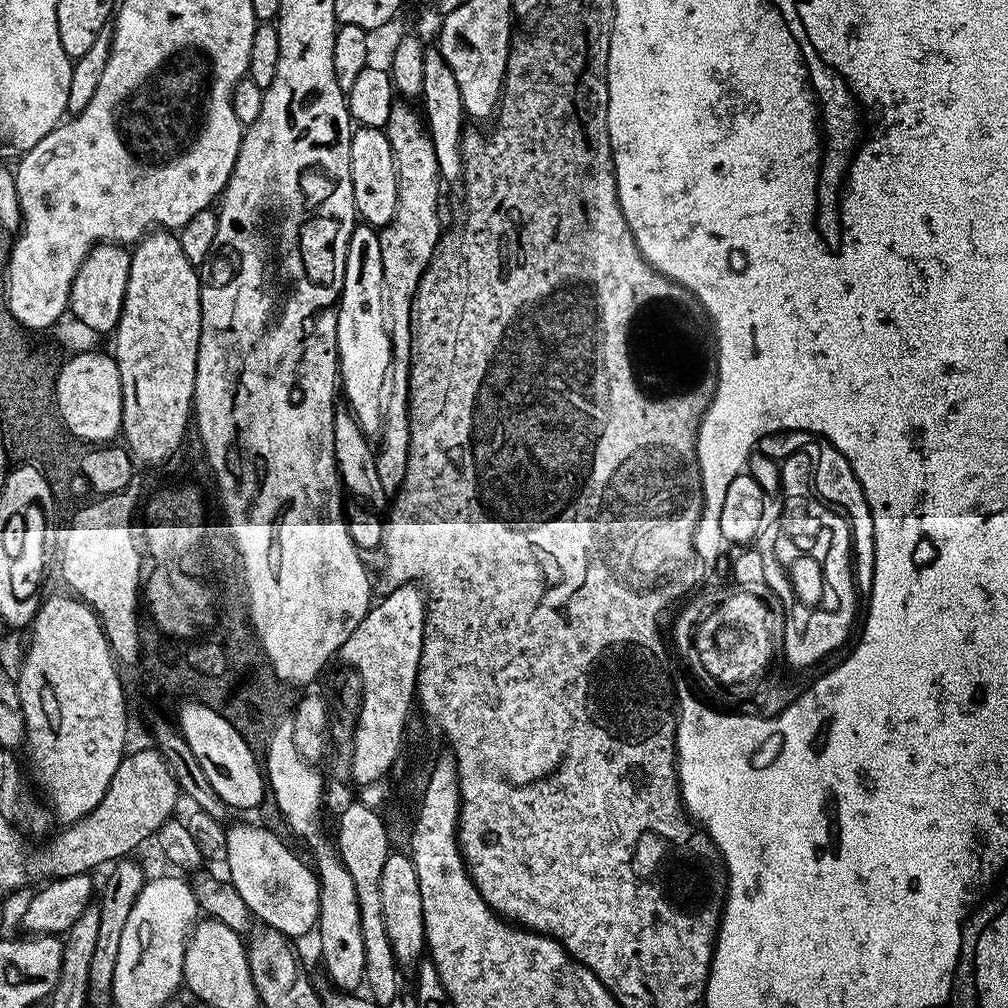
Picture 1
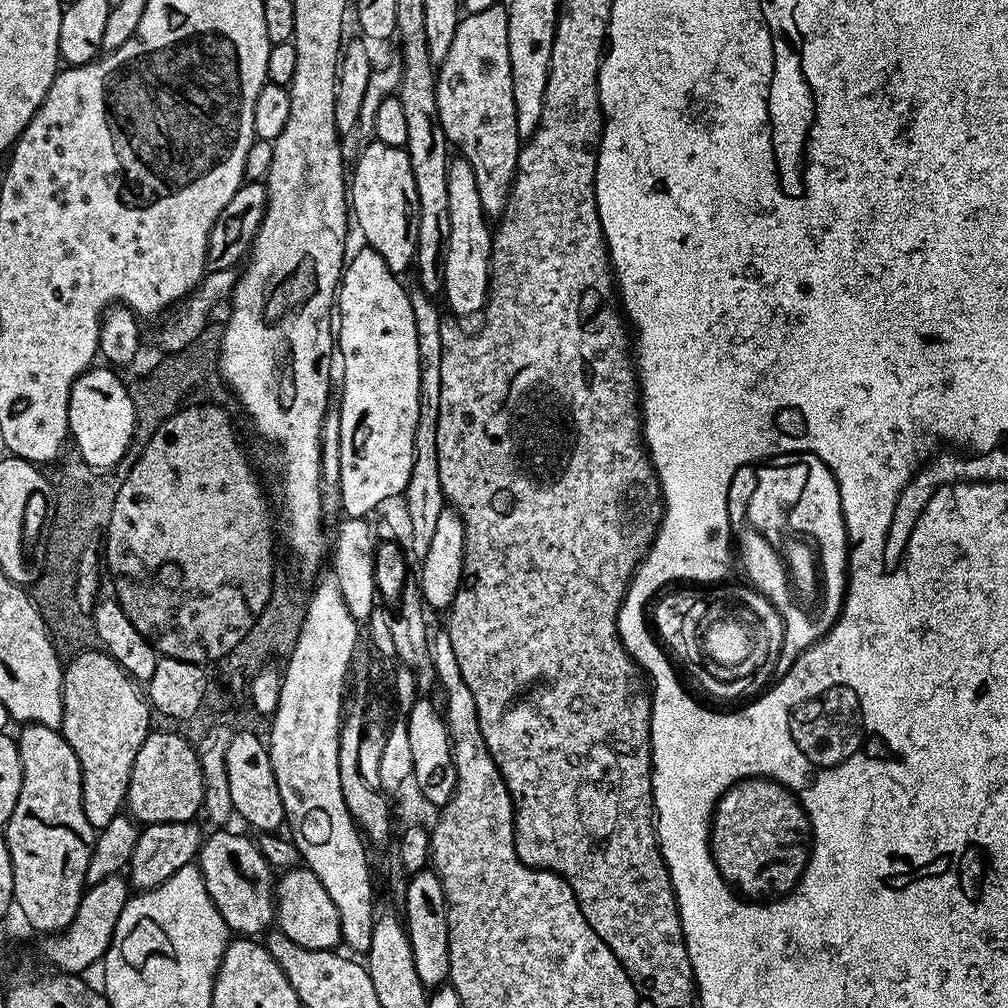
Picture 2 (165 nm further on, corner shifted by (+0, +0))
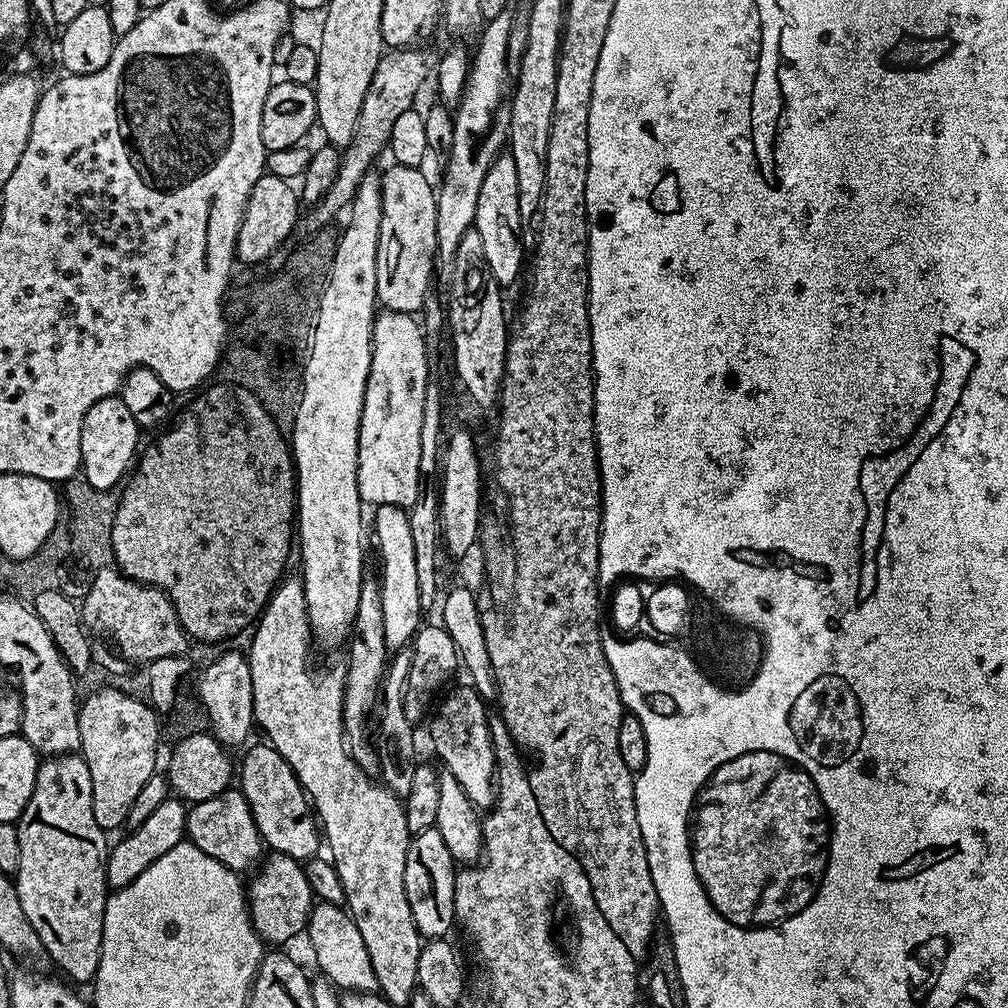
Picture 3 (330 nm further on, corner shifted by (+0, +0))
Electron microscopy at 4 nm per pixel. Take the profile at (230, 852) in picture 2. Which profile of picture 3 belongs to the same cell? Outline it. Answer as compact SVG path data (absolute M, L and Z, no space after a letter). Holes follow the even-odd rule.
M272 854L263 861L262 867L255 873L257 876L253 878L252 885L247 885L246 899L252 925L260 939L269 945L287 945L308 927L308 919L314 907L314 895L304 867L299 860Z

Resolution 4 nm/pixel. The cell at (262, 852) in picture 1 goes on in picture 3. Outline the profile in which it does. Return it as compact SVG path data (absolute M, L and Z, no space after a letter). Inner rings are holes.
M323 902L317 903L308 919L306 935L317 954L316 968L327 976L328 981L335 984L337 989L343 990L345 993L375 993L377 991L378 978L374 978L374 966L370 966L370 954L366 954L366 942L362 942L362 934L358 931L358 926L343 907Z

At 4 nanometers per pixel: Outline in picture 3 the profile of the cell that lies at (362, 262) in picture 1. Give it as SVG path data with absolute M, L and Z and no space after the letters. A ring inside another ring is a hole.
M381 311L372 323L372 361L358 430L358 490L365 505L389 504L410 509L418 497L419 456L422 454L421 429L427 384L427 358L424 329L415 315Z

